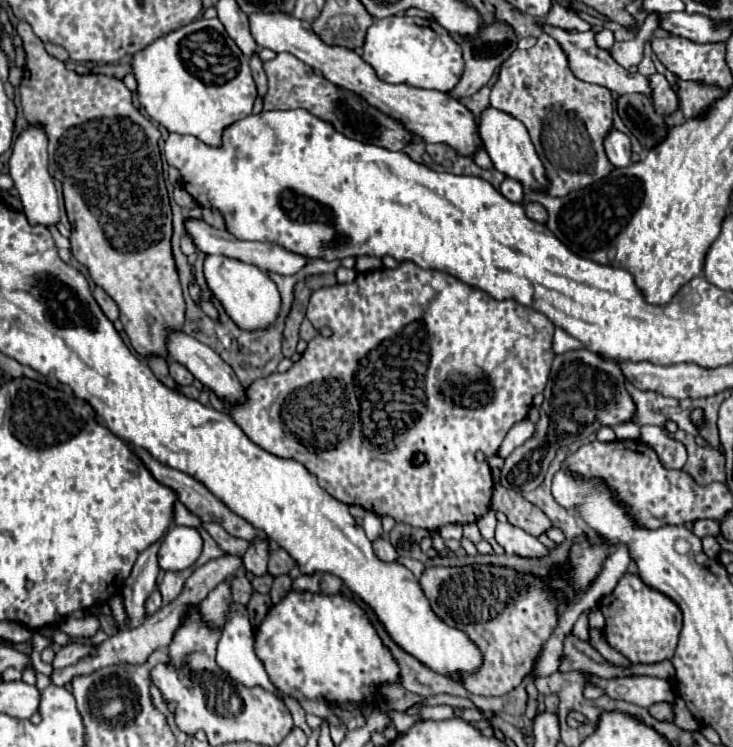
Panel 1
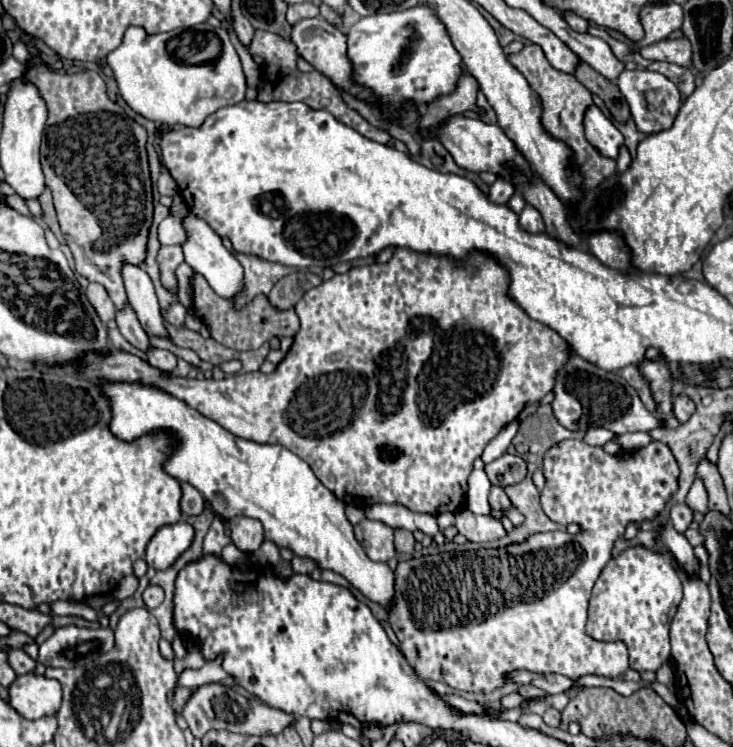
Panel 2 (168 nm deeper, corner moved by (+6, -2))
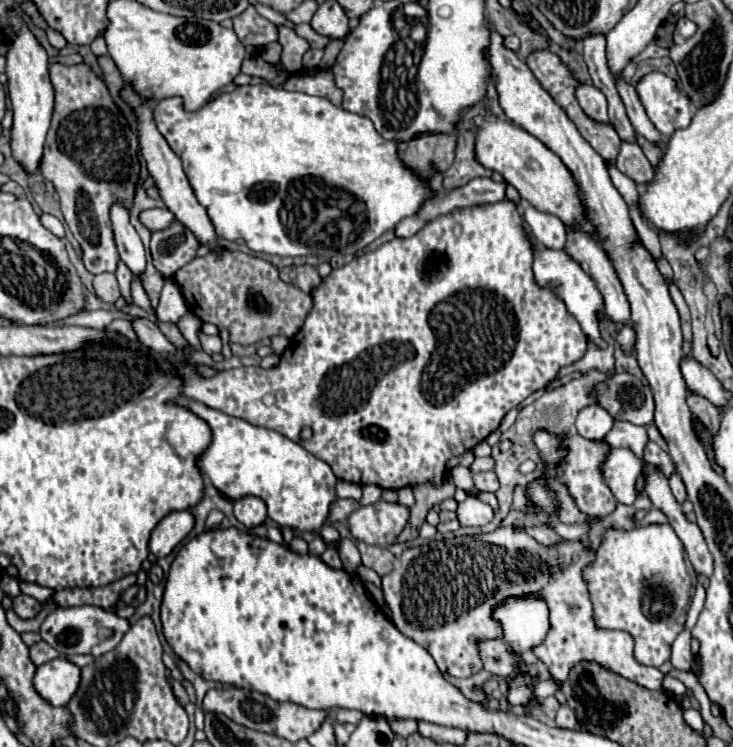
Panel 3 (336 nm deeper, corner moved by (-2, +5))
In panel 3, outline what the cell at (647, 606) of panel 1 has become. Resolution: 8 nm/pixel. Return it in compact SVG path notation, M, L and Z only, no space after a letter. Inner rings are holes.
M650 523L630 531L606 529L596 559L584 569L596 627L630 633L636 645L634 659L650 667L660 667L670 659L672 641L686 623L696 579L698 575L670 523ZM660 593L666 597L666 611L654 609L654 597Z

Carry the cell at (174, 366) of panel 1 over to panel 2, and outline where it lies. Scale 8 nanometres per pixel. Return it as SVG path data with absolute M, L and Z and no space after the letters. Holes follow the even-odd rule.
M152 348L152 350L148 352L148 362L150 362L150 366L154 366L154 368L158 368L158 370L166 372L166 374L172 374L172 372L174 372L174 368L176 368L178 358L176 358L170 350Z

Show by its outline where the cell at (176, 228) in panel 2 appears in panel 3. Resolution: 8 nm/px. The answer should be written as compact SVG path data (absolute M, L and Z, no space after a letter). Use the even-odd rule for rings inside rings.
M144 209L138 215L140 223L146 225L150 231L160 231L164 227L170 225L170 221L174 219L174 215L168 209Z

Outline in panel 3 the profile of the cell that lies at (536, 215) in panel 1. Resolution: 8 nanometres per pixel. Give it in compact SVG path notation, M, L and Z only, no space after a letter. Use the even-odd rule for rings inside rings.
M532 205L524 209L524 221L530 227L530 233L534 235L534 239L548 247L548 249L564 249L566 245L566 225L550 213L542 213L538 209L534 209Z

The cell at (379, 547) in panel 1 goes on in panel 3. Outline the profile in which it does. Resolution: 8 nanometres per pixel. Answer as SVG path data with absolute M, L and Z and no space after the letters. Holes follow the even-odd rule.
M376 501L372 505L358 507L348 517L348 529L358 541L378 547L390 547L408 523L408 517L410 509L406 505Z

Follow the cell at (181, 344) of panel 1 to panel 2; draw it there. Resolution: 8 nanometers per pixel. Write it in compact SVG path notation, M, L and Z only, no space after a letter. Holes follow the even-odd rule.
M126 264L122 268L122 278L124 278L130 306L134 308L144 332L148 336L158 336L158 338L168 340L166 322L164 322L164 316L162 316L150 276L144 272L144 268Z

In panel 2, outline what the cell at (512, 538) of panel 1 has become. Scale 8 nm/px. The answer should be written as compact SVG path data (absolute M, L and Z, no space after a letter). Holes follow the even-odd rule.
M460 510L456 514L456 528L468 540L480 544L490 540L500 540L506 536L506 530L500 520L494 520L492 516L476 516L470 510Z

